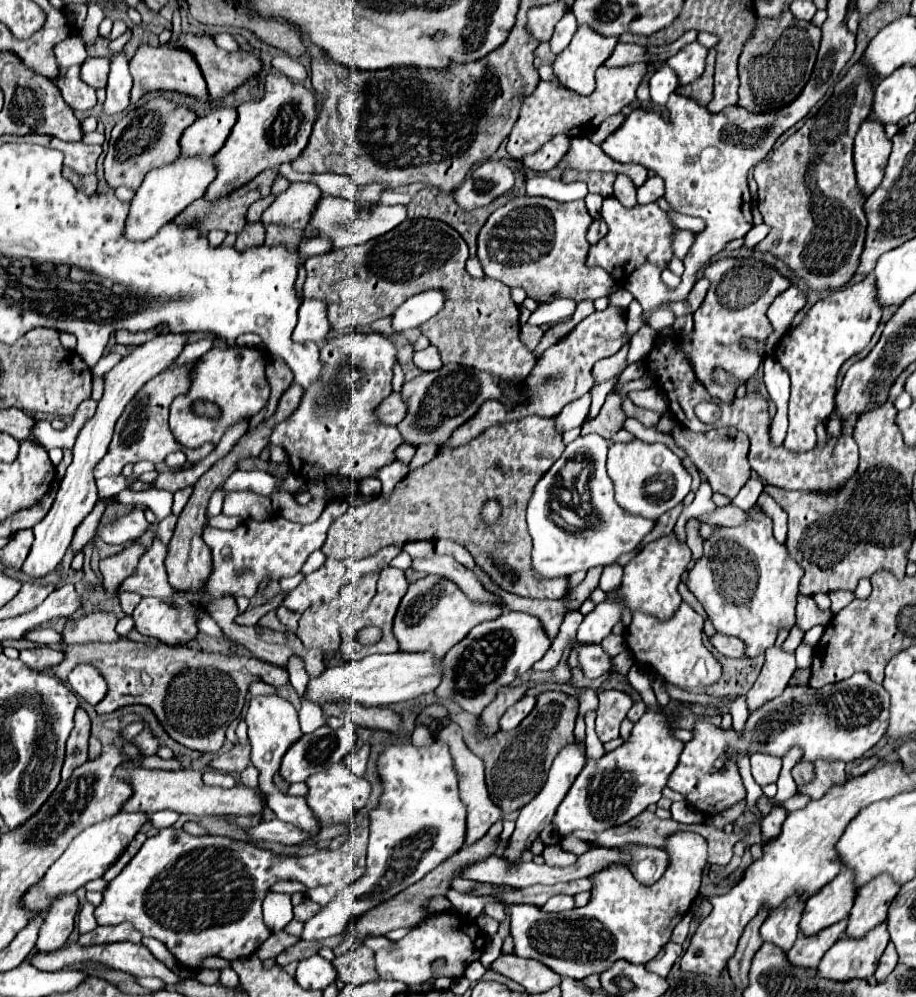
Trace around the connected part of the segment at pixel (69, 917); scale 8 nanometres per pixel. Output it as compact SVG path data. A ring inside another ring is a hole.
M74 893L62 895L50 905L36 943L36 949L40 953L52 953L66 945L68 935L74 929L76 911L78 911L78 899Z

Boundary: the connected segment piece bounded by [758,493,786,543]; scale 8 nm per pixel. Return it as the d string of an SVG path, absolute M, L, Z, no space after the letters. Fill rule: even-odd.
M766 493L760 495L758 499L760 509L774 521L774 537L784 543L786 541L786 513L774 503L774 499L770 499Z

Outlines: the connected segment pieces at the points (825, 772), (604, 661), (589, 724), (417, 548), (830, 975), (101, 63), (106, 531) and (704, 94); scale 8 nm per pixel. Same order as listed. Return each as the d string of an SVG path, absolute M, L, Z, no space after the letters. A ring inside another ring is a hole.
M834 761L834 765L814 765L814 767L816 767L814 781L798 787L800 793L810 795L812 799L822 799L832 787L844 785L848 781L846 771L844 771L844 763Z
M576 645L580 669L586 677L600 677L606 671L612 671L612 659L602 651L600 645Z
M589 711L584 717L586 725L586 758L598 760L603 757L606 753L602 742L599 740L595 731L595 718L596 713L594 711Z
M428 541L406 543L404 551L408 551L414 559L424 559L424 557L430 557L430 555L432 555L432 551L434 551L434 543L428 543Z
M886 923L874 927L866 937L852 939L840 937L822 957L818 965L818 977L828 981L850 981L864 979L868 981L876 969L878 961L888 945Z
M92 57L82 63L82 79L95 90L105 88L110 73L110 57Z
M130 511L128 515L112 521L110 525L104 525L100 529L100 539L106 543L132 543L138 541L146 531L150 529L150 523L146 521L142 511Z
M702 73L700 79L696 79L694 83L686 85L686 87L680 85L676 91L682 95L688 95L688 97L694 97L700 105L708 105L708 101L712 99L712 81L708 85L708 81L704 81L704 73Z

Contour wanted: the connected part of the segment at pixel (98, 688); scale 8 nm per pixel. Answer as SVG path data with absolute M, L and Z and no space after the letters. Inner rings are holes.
M78 665L78 667L74 667L72 673L68 675L68 681L70 681L72 689L80 697L84 697L90 705L100 703L102 697L106 695L106 681L98 673L98 669L92 667L92 665Z

